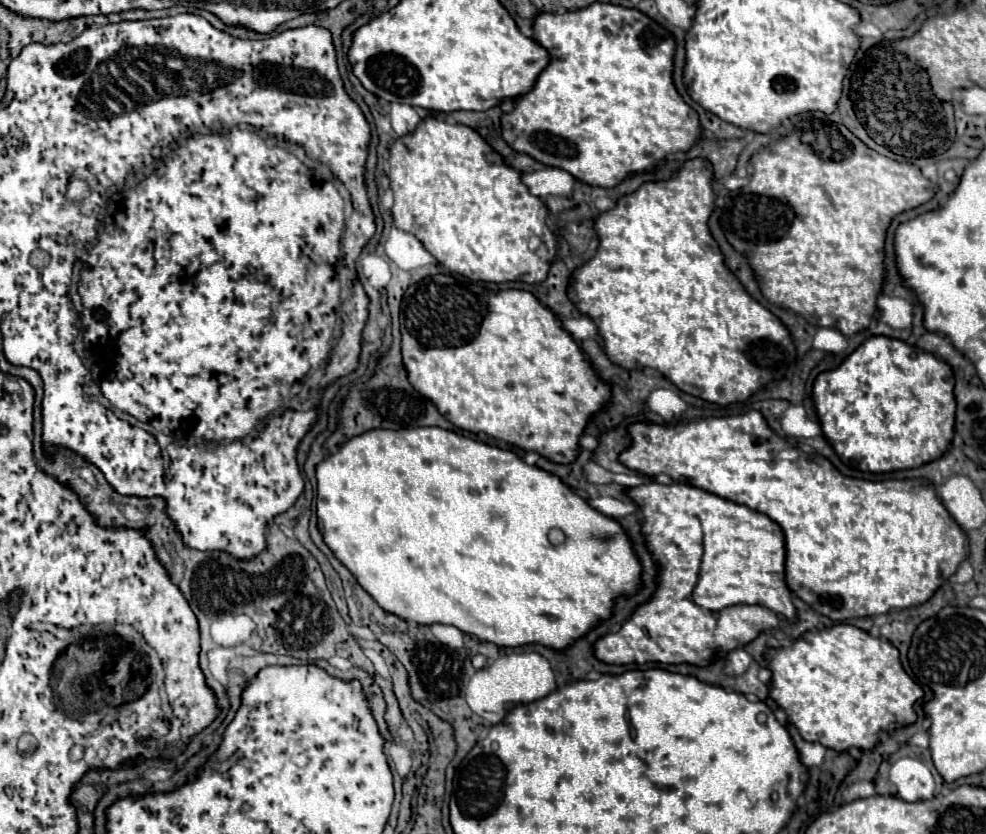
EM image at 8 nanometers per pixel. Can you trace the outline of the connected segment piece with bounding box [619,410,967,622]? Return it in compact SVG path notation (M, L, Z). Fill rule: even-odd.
M749 410L739 416L723 416L723 418L701 418L701 420L691 420L691 422L677 422L677 424L649 424L649 422L633 422L627 428L627 436L631 440L631 446L619 454L619 462L627 466L629 470L647 474L649 478L655 478L657 474L667 474L671 480L681 482L681 484L691 484L697 488L703 488L715 496L721 496L725 500L731 500L735 504L743 504L751 510L757 510L765 516L769 516L773 522L777 522L785 534L785 582L789 590L799 596L805 604L809 604L815 612L831 618L833 622L845 622L861 616L877 616L885 614L889 608L911 608L917 604L923 604L931 594L957 570L957 566L967 558L967 538L963 530L957 526L957 522L943 510L943 504L939 502L935 494L935 486L925 480L925 478L915 478L915 480L881 480L881 482L869 482L869 480L859 480L859 478L849 478L843 476L839 470L833 468L833 464L819 456L819 454L803 454L797 460L777 460L777 452L783 452L787 448L787 442L779 438L765 422L761 412Z

